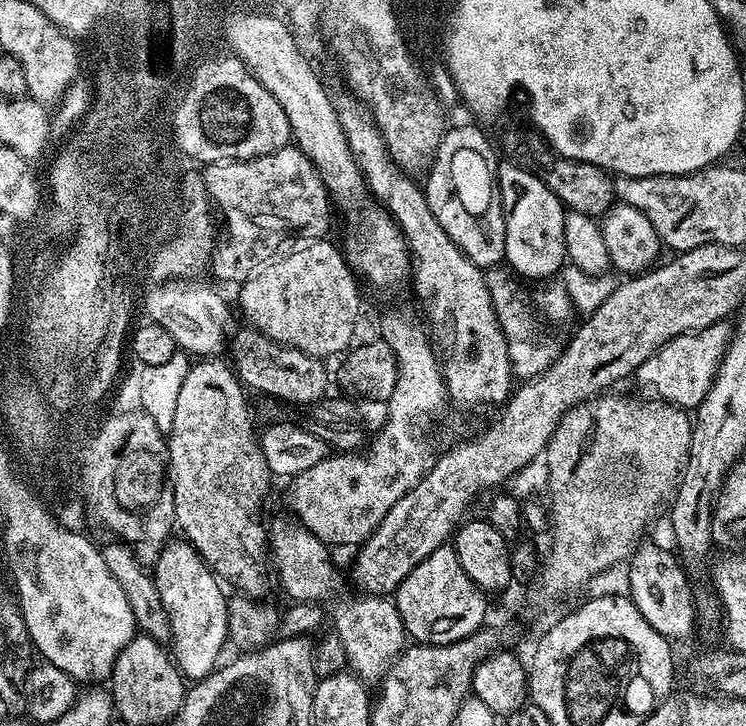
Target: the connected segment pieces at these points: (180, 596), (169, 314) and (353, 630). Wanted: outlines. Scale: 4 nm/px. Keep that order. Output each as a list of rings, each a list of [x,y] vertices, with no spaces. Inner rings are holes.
[[[187,542],[179,543],[164,545],[154,565],[154,579],[172,631],[170,652],[174,663],[181,676],[197,682],[217,667],[216,659],[228,640],[228,596],[220,589],[222,584],[216,573],[204,563],[196,549]]]
[[[168,278],[164,283],[157,283],[148,292],[144,308],[148,311],[147,319],[151,323],[163,326],[174,338],[177,349],[196,358],[216,358],[225,351],[224,326],[228,322],[228,308],[224,300],[200,278]]]
[[[364,594],[360,600],[359,604],[352,604],[348,612],[340,612],[340,630],[335,635],[342,646],[346,646],[346,658],[351,671],[365,681],[376,682],[405,647],[406,633],[400,611],[391,599]]]

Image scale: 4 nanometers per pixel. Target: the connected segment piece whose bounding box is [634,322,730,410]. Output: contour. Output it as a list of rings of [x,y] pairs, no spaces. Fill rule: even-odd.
[[[724,322],[682,334],[666,342],[653,356],[646,358],[646,362],[642,362],[640,369],[634,373],[634,380],[644,388],[652,388],[653,394],[657,396],[653,397],[665,405],[681,410],[695,410],[710,390],[729,339],[730,328]]]

